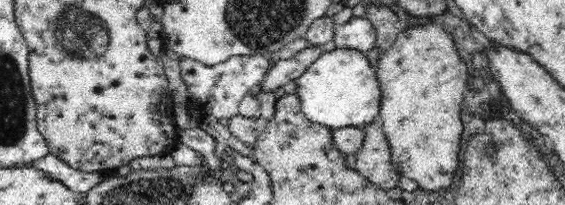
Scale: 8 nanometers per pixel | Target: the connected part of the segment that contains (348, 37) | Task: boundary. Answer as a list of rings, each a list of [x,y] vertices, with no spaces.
[[[352,17],[342,25],[335,25],[335,48],[356,49],[366,53],[375,47],[376,33],[366,17]]]

